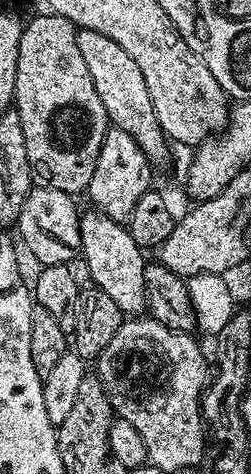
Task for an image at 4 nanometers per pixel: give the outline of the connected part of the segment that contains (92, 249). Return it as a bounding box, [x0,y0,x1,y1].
[80,209,148,313]

